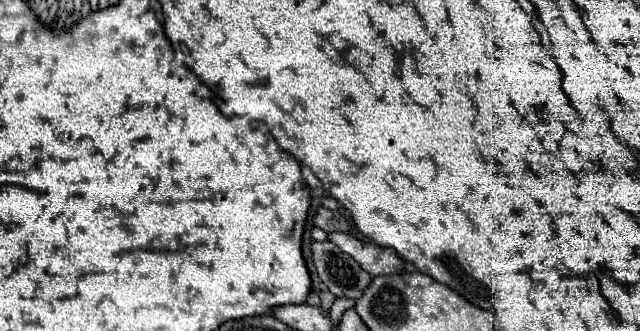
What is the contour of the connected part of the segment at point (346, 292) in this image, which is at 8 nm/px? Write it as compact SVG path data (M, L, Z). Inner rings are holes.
M313 241L311 251L321 281L329 287L329 291L335 297L359 299L363 291L371 285L373 277L367 271L363 271L361 265L353 261L353 257L343 253L331 241Z

